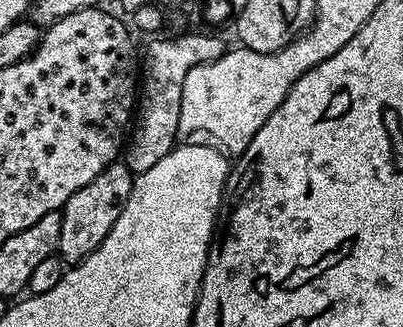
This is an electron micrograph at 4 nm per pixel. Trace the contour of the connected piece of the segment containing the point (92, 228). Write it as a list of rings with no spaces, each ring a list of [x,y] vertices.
[[[115,160],[104,168],[104,172],[100,172],[100,176],[96,176],[96,180],[88,180],[84,188],[77,190],[66,201],[66,205],[60,211],[62,223],[56,251],[57,257],[61,258],[63,263],[82,262],[102,243],[104,236],[112,232],[112,224],[116,224],[124,204],[128,204],[134,180],[135,175],[125,163],[122,160]]]

